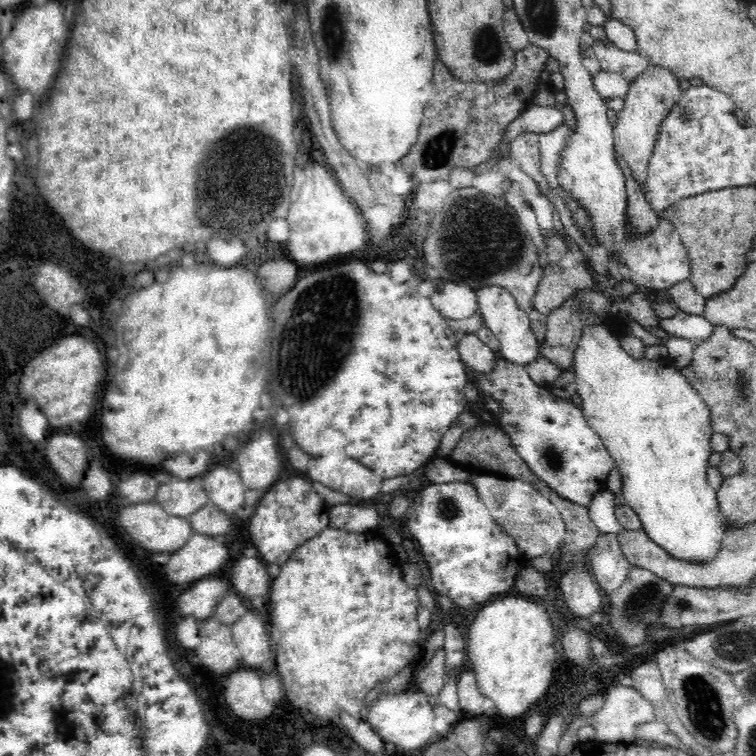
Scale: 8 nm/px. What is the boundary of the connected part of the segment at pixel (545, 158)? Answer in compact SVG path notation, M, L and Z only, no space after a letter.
M566 122L548 134L540 134L540 174L552 190L560 188L560 152L568 146L570 138L572 128Z

